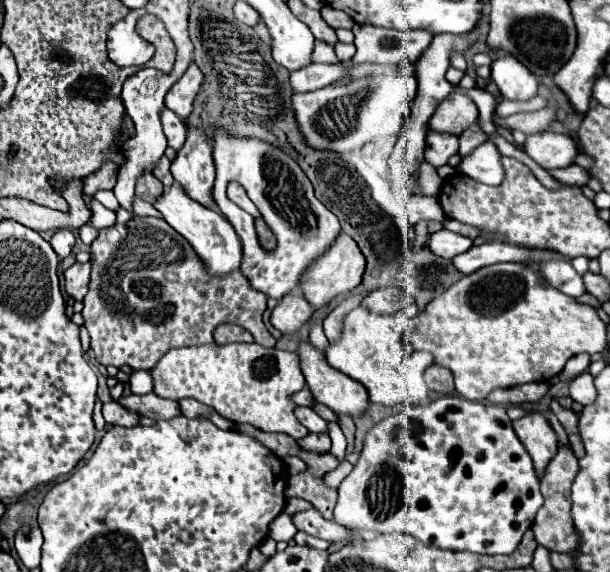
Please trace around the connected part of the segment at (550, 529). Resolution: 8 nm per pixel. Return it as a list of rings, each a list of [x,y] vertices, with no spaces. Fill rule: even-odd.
[[[561,443],[557,457],[549,463],[545,477],[541,479],[541,495],[545,499],[545,503],[537,511],[535,523],[531,527],[533,533],[535,533],[537,543],[545,545],[549,551],[555,551],[555,553],[577,551],[577,547],[581,543],[581,537],[575,531],[573,517],[571,517],[571,483],[573,483],[577,473],[579,473],[579,459],[575,457],[575,453],[569,445]]]

